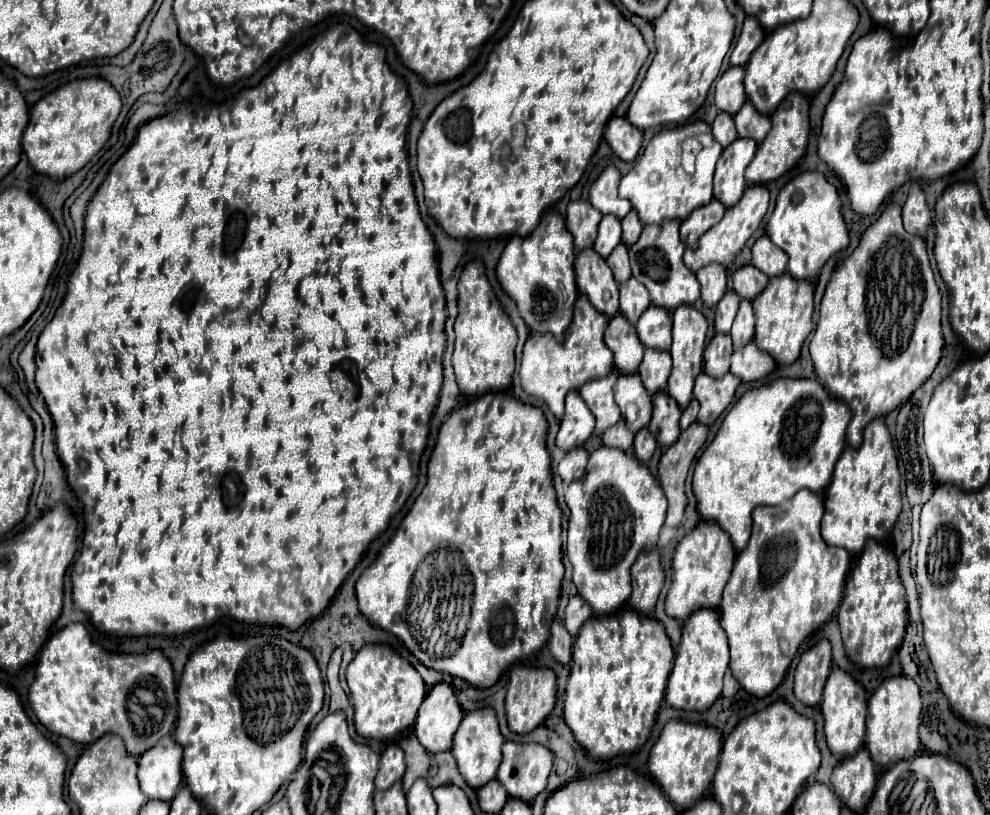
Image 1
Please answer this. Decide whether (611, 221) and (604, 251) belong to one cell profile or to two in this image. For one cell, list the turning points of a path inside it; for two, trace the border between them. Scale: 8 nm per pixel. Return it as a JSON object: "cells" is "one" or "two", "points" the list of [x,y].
{"cells":"one","points":[[612,238]]}

